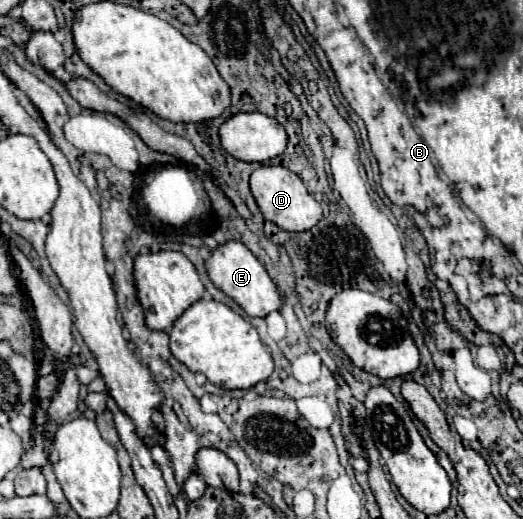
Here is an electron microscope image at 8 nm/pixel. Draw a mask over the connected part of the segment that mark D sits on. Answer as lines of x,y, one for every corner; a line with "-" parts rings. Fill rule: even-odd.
262,166
250,176
250,190
266,220
288,232
304,232
318,224
322,218
320,204
308,194
302,180
284,166

